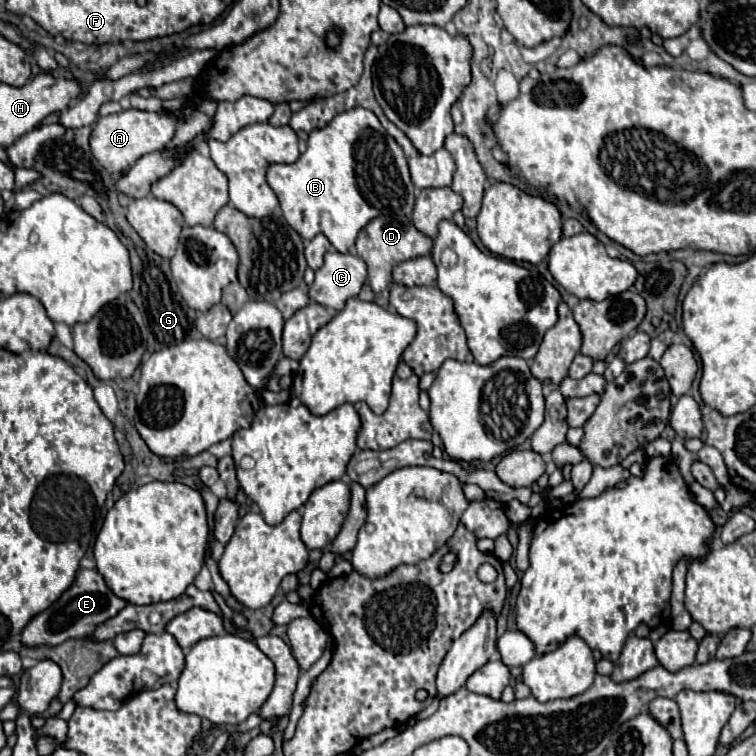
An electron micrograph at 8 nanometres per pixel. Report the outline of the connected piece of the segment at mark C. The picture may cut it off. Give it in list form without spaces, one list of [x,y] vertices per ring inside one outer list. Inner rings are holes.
[[[329,250],[325,264],[315,272],[309,298],[333,312],[341,312],[349,298],[359,296],[365,280],[367,264],[359,256]]]

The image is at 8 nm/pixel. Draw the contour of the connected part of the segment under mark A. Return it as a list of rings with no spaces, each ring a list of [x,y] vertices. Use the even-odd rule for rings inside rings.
[[[123,110],[119,114],[109,114],[97,120],[91,138],[89,138],[89,146],[91,152],[95,156],[95,160],[99,162],[99,166],[103,166],[103,170],[111,176],[121,174],[123,170],[131,168],[135,164],[137,158],[141,158],[143,154],[155,152],[155,150],[163,150],[173,134],[175,134],[175,126],[177,126],[177,118],[175,116],[165,116],[165,112],[141,112],[141,110]]]

